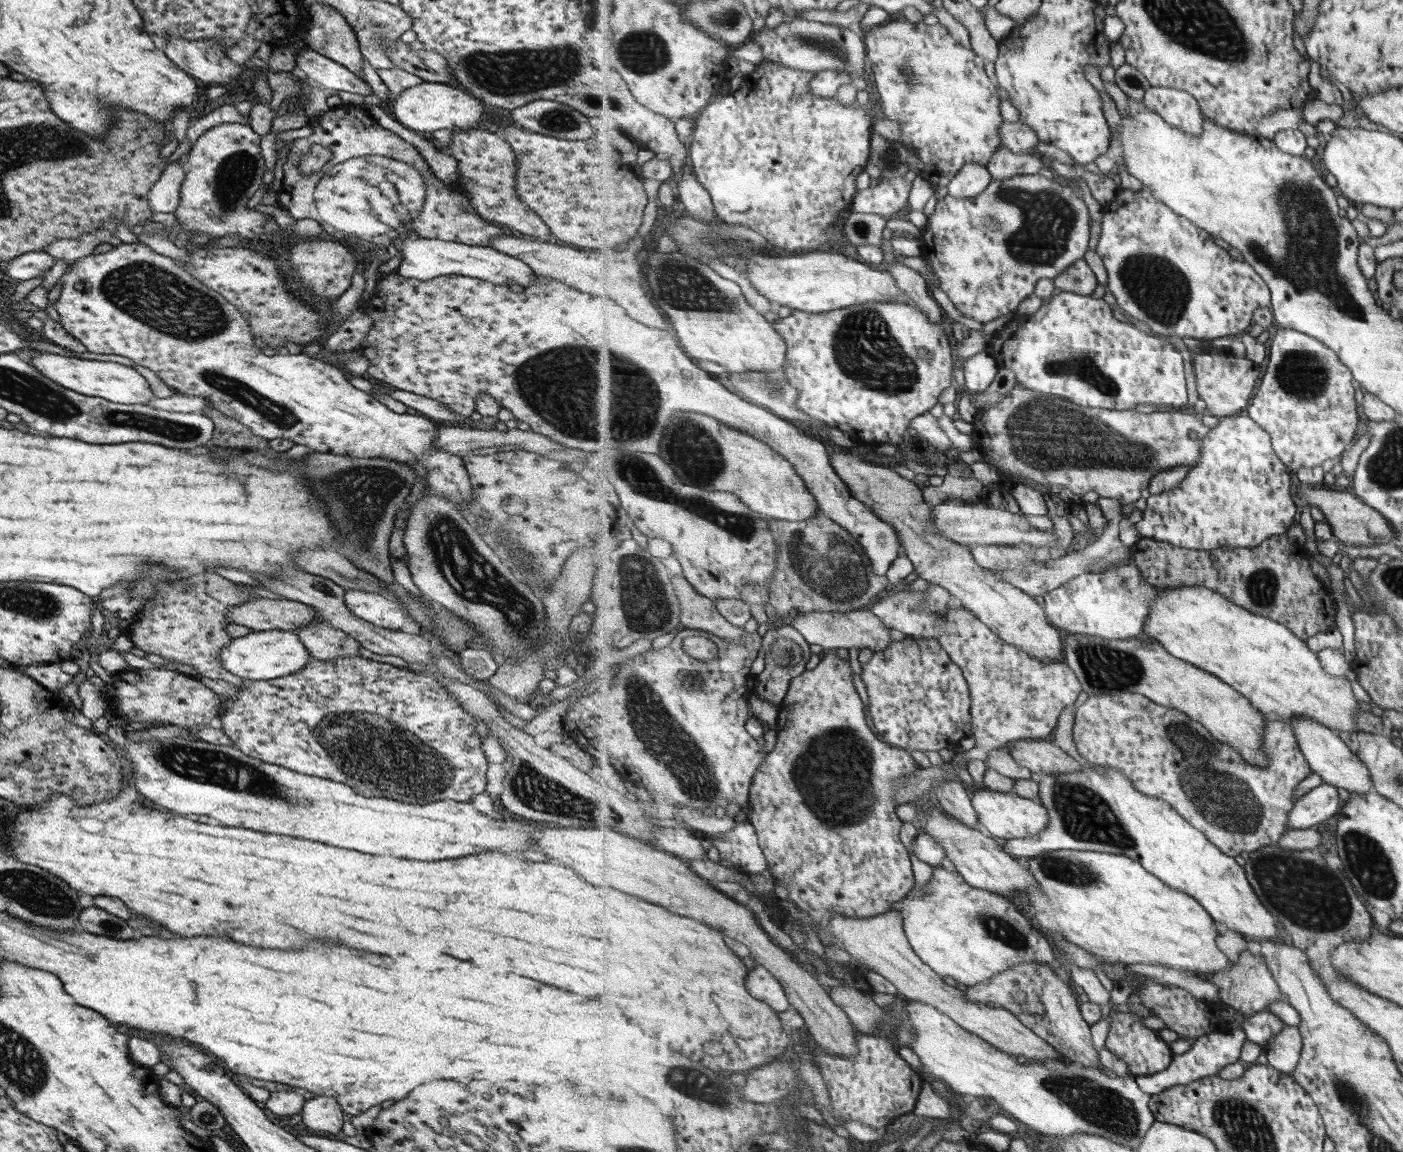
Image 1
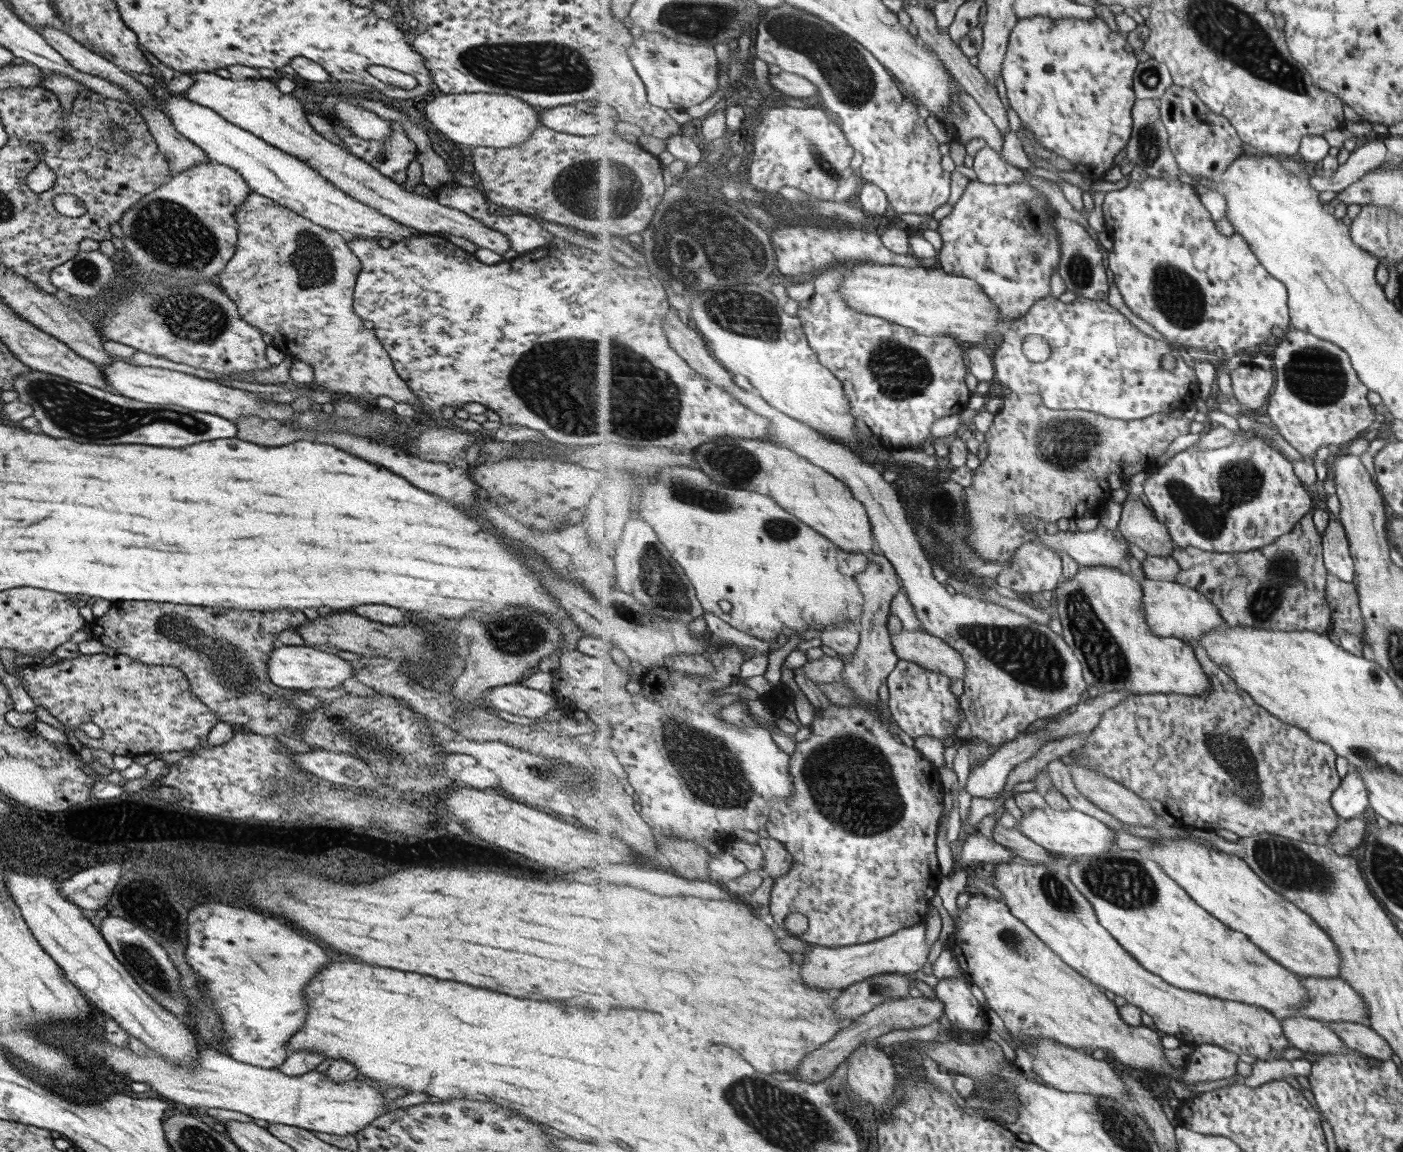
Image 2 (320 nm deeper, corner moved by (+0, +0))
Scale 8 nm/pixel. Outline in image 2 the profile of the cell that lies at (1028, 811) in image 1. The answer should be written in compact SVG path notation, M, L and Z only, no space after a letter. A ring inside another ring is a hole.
M1051 806L1035 808L1032 812L1025 812L1019 822L1025 836L1032 838L1037 844L1050 850L1054 854L1064 855L1075 861L1082 856L1099 856L1111 852L1117 842L1113 828L1093 815L1080 810L1059 810Z

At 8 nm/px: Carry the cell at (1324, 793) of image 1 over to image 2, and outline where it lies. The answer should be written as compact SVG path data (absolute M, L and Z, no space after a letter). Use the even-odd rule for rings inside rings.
M1349 771L1342 785L1334 792L1331 803L1341 819L1363 816L1370 805L1370 790L1362 774Z

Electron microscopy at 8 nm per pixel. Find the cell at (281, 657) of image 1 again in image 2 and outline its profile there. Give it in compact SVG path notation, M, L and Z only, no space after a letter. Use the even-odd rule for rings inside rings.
M276 646L267 661L267 678L284 689L308 691L312 688L336 688L353 674L352 663L341 660L335 651L315 646Z

